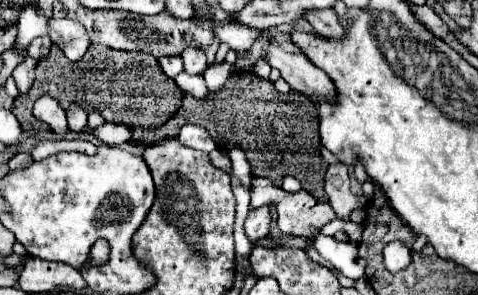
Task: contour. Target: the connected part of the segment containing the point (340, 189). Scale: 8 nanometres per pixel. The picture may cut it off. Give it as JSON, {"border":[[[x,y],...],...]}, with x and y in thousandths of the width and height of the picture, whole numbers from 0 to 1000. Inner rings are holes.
{"border":[[[715,549],[690,556],[682,576],[682,658],[690,671],[690,692],[699,692],[699,712],[707,719],[711,746],[728,746],[728,725],[745,708],[766,705],[772,675],[759,664],[741,664],[732,651],[732,603],[728,603],[728,563]]]}

